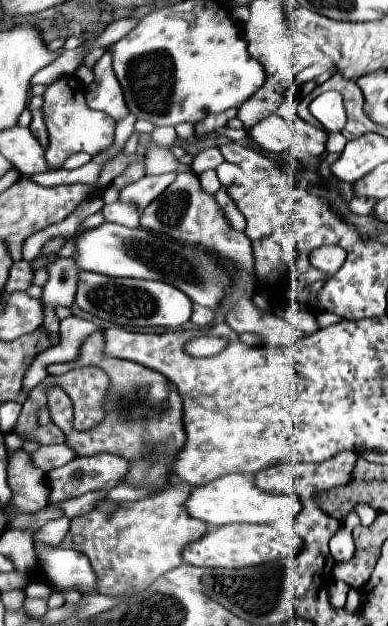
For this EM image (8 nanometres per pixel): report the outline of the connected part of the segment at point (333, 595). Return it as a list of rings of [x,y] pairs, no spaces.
[[[334,582],[330,586],[330,604],[334,608],[342,608],[344,602],[346,602],[346,596],[350,592],[350,586],[346,582]]]

